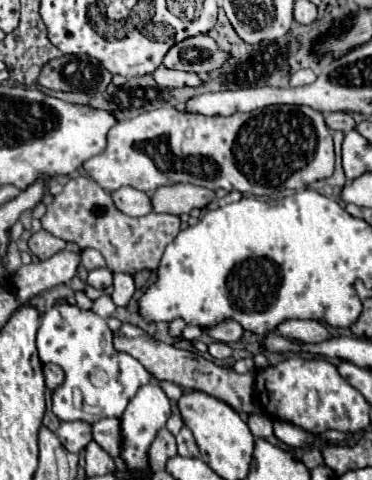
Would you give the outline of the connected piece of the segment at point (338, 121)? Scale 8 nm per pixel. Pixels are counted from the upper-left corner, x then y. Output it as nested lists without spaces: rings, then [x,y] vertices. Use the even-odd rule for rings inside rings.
[[[336,111],[336,113],[326,113],[326,125],[328,125],[332,131],[340,129],[340,131],[348,133],[348,131],[352,131],[352,129],[356,127],[356,121],[354,121],[354,117],[352,117],[350,113],[346,113],[346,111]]]

